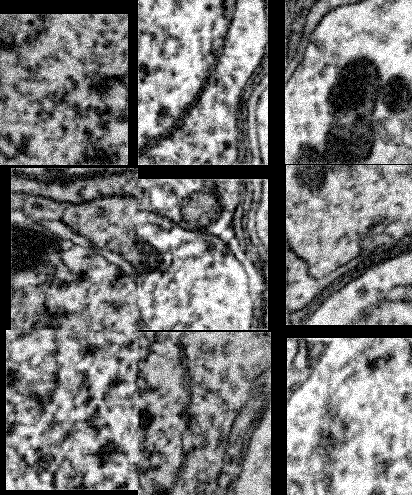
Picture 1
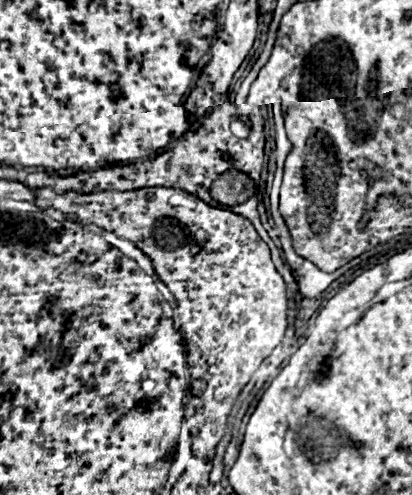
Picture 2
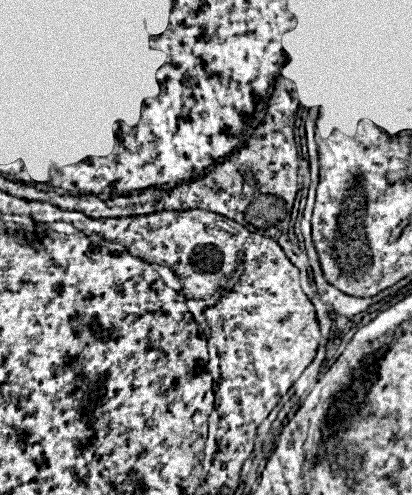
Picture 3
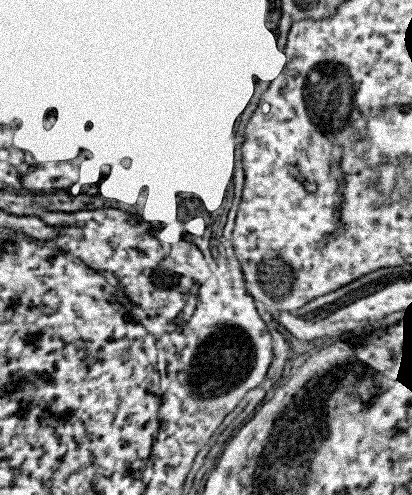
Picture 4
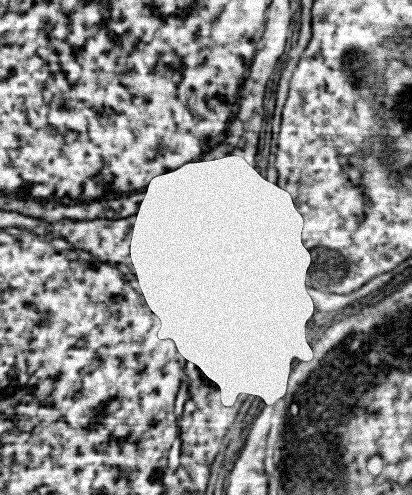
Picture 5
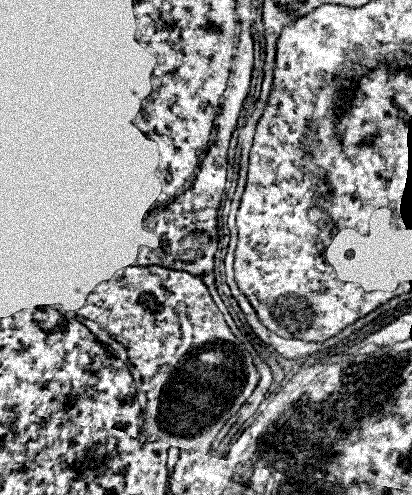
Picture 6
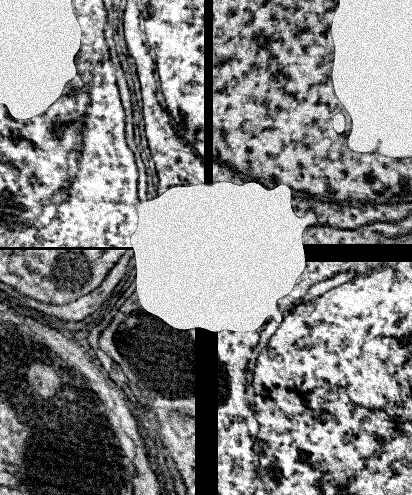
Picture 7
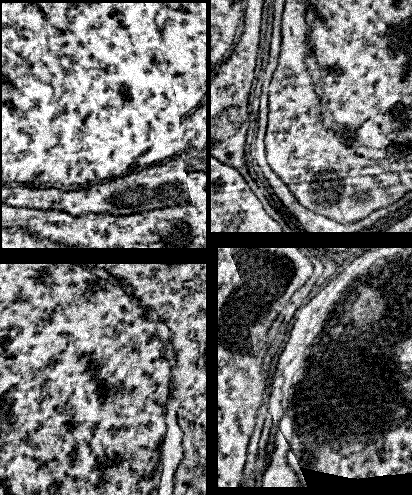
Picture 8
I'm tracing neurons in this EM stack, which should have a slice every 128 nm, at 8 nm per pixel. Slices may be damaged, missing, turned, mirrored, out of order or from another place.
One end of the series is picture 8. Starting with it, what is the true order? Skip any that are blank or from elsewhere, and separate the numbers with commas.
8, 7, 6, 5, 4, 3, 2, 1

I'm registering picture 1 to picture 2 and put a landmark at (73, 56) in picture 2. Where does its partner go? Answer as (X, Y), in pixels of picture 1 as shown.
(82, 77)

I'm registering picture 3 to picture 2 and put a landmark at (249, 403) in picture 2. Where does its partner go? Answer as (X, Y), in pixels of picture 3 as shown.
(275, 425)

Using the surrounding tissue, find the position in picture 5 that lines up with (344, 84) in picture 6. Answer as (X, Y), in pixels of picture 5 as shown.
(379, 40)

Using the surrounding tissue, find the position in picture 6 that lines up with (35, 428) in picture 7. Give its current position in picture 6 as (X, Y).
(328, 470)

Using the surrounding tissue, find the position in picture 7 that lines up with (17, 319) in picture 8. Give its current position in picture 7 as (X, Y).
(410, 339)

